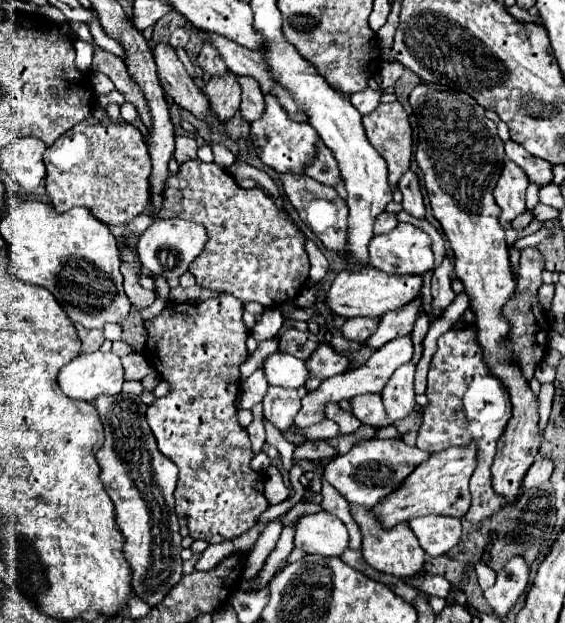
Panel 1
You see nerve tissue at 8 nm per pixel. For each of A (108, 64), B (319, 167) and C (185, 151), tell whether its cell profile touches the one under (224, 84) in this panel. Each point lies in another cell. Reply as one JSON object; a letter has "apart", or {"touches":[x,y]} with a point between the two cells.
{"A":"apart","B":"apart","C":"apart"}

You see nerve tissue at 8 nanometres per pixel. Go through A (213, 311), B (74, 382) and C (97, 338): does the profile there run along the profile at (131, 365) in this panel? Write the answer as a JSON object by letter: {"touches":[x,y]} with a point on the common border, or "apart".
{"A":{"touches":[148,360]},"B":{"touches":[123,369]},"C":"apart"}

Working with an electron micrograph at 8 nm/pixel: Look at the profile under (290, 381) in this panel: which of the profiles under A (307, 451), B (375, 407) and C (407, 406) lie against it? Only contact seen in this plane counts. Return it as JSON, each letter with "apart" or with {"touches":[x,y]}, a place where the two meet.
{"A":"apart","B":"apart","C":"apart"}

